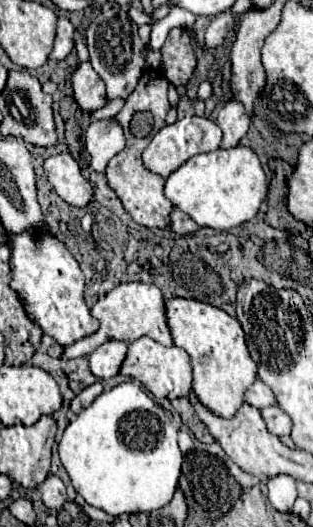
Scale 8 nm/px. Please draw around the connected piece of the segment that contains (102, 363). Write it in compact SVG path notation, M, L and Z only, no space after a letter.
M109 341L103 343L95 353L89 355L89 369L99 379L111 379L119 373L121 363L127 355L127 343L125 341Z

